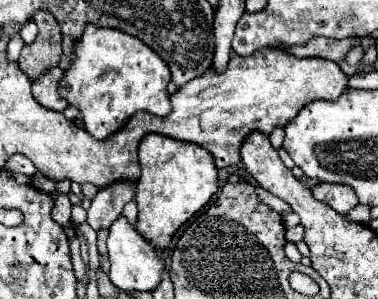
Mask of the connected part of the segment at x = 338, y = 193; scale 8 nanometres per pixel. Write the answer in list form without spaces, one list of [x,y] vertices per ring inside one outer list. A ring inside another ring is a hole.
[[[318,183],[312,187],[312,195],[318,201],[326,201],[334,211],[348,213],[358,205],[358,195],[352,191],[350,185],[336,185],[336,183]]]

